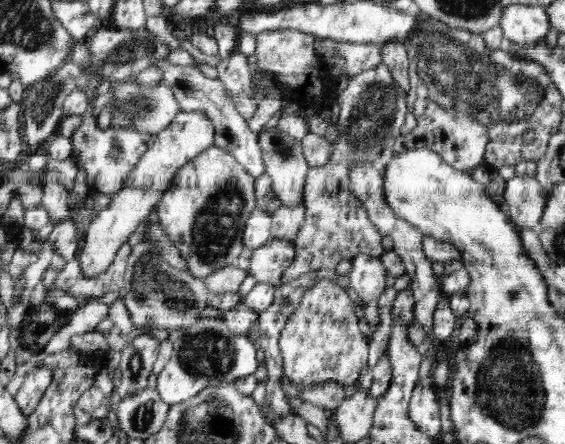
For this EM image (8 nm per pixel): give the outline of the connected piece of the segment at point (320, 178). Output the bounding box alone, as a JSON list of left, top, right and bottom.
[280,62,407,284]

